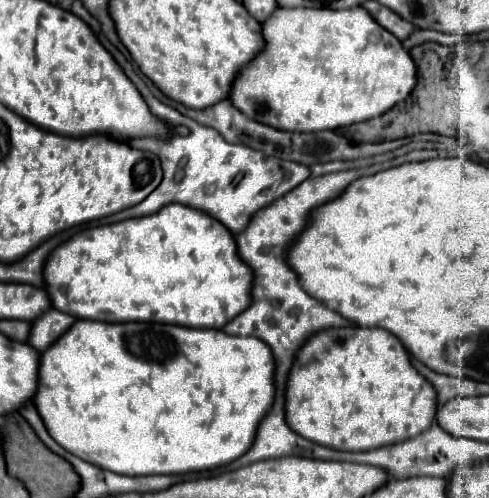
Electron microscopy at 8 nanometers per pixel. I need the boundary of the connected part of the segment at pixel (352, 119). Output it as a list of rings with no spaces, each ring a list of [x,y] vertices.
[[[361,6],[351,10],[277,8],[267,24],[263,24],[263,36],[265,50],[241,70],[231,88],[231,102],[247,118],[277,130],[333,130],[365,122],[389,112],[409,98],[417,86],[417,66],[409,50],[381,24],[371,20],[371,14]]]

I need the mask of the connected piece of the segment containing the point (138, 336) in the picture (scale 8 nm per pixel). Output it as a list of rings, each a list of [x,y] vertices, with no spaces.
[[[77,320],[71,330],[67,330],[51,348],[47,348],[43,354],[41,354],[41,366],[39,366],[39,390],[37,390],[37,396],[35,396],[35,406],[49,430],[49,434],[53,436],[53,440],[57,444],[63,444],[63,448],[75,456],[79,456],[81,460],[87,460],[99,468],[107,468],[111,472],[117,472],[117,474],[125,474],[125,476],[155,476],[155,474],[187,474],[187,472],[205,472],[205,470],[215,470],[215,468],[221,468],[221,466],[227,466],[231,464],[233,460],[237,460],[239,456],[243,456],[253,440],[255,440],[255,434],[257,434],[257,428],[259,428],[259,420],[263,420],[269,410],[271,410],[271,404],[275,400],[275,360],[271,360],[271,348],[267,348],[267,344],[263,344],[263,340],[255,340],[253,336],[247,336],[247,338],[241,338],[241,336],[229,336],[225,334],[223,330],[205,330],[205,328],[185,328],[185,326],[173,326],[173,324],[149,324],[149,322],[127,322],[127,324],[109,324],[109,322],[97,322],[97,320]]]

